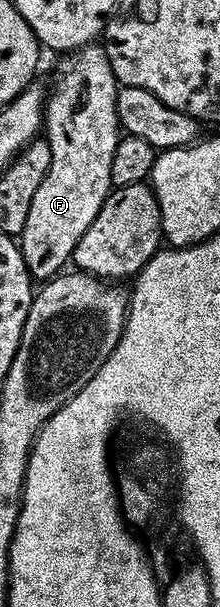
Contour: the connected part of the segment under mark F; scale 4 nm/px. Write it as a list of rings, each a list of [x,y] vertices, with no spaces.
[[[92,43],[72,49],[58,60],[59,70],[55,73],[55,86],[49,89],[49,96],[45,101],[45,140],[51,148],[49,171],[45,179],[41,179],[41,187],[37,187],[37,192],[33,195],[33,207],[29,207],[25,227],[17,241],[19,248],[23,250],[27,269],[39,283],[56,276],[66,266],[63,264],[66,261],[68,264],[74,258],[81,235],[85,235],[85,231],[89,231],[89,223],[97,219],[97,211],[101,211],[107,194],[113,188],[113,151],[121,136],[117,119],[117,95],[121,86],[115,80],[109,55],[103,50],[102,44]]]

